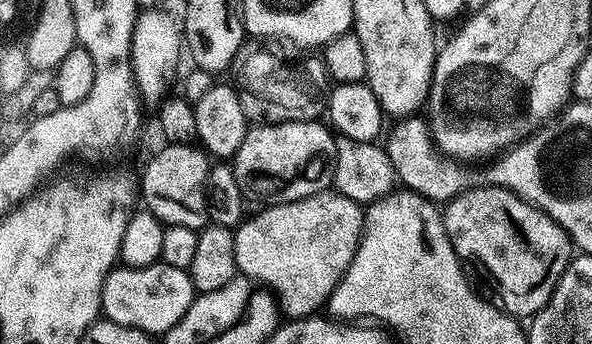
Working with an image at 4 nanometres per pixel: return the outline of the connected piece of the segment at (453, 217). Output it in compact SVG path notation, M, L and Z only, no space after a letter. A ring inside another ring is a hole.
M481 185L467 188L445 203L442 223L446 225L448 240L462 263L471 271L474 269L476 273L486 277L486 286L491 294L489 297L494 305L519 320L529 319L542 310L552 296L560 276L571 260L572 243L564 230L544 211L537 210L503 186Z

